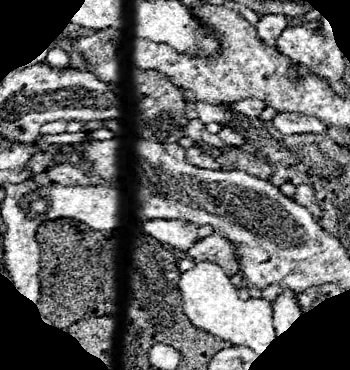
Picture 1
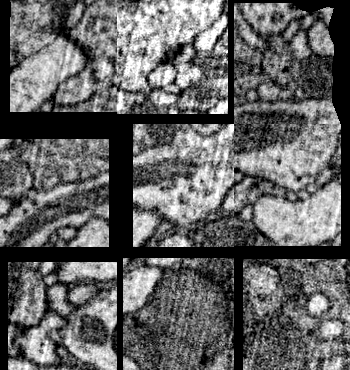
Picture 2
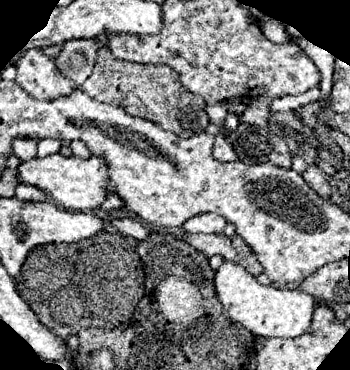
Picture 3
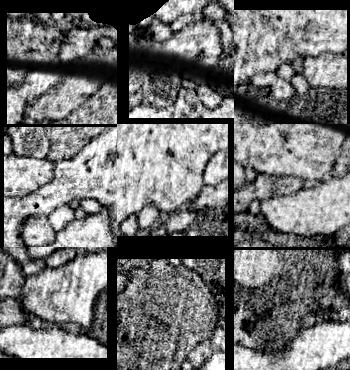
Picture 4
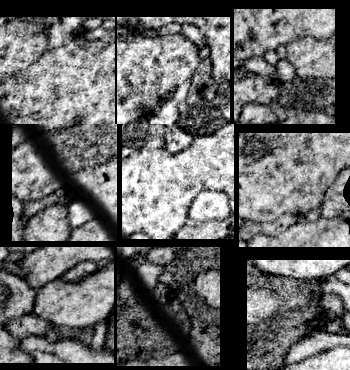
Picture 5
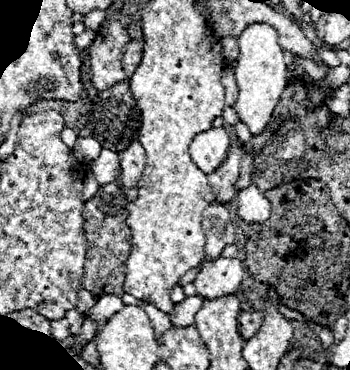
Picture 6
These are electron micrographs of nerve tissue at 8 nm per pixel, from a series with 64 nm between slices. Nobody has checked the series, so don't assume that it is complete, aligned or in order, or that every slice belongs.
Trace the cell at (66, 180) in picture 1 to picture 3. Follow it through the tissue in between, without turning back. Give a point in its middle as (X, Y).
(27, 193)

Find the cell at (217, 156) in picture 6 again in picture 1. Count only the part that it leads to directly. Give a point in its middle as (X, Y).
(179, 235)

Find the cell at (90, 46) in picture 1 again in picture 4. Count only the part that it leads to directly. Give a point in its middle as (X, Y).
(29, 142)

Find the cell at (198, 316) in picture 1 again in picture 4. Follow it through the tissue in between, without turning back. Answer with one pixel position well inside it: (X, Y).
(323, 210)

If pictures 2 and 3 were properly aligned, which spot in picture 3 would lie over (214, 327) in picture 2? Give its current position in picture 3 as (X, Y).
(118, 307)

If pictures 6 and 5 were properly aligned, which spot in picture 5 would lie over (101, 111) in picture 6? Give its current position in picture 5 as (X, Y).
(203, 119)

